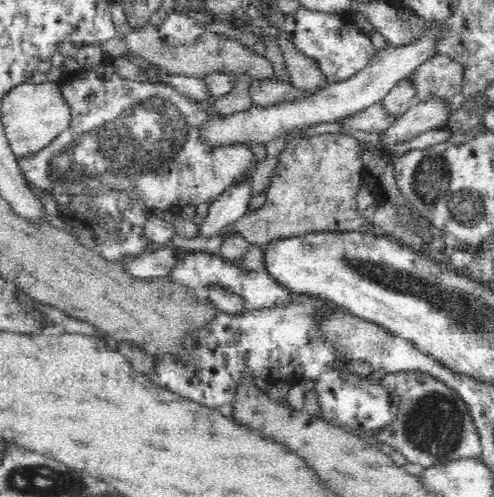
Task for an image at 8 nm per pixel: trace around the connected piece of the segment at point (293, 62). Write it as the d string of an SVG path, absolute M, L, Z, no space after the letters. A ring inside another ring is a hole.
M275 28L277 44L289 73L290 83L304 92L314 93L328 85L327 77L319 70L315 59L304 55L284 33L282 28Z

